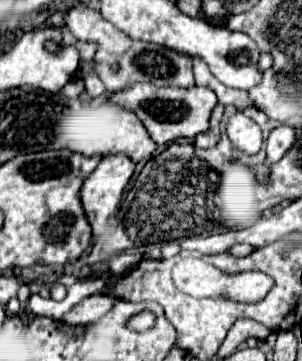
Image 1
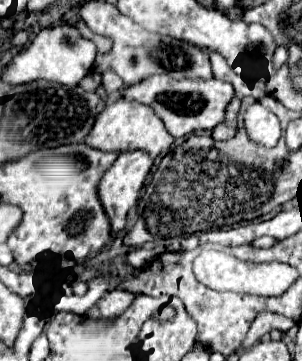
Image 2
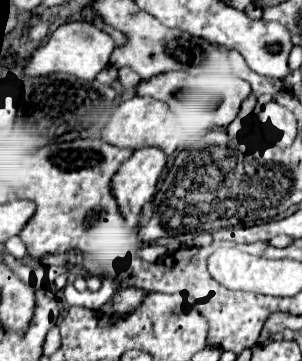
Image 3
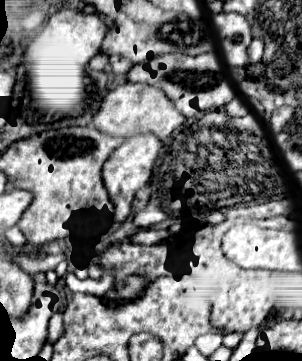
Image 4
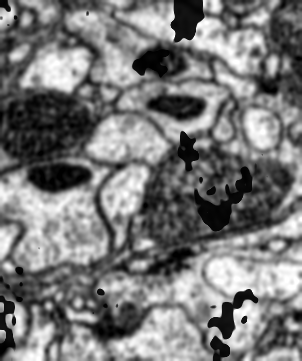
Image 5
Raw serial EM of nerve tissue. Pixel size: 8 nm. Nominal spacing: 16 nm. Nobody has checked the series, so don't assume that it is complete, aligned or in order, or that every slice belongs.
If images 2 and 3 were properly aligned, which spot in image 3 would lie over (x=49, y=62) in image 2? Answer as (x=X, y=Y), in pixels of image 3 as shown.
(x=67, y=56)

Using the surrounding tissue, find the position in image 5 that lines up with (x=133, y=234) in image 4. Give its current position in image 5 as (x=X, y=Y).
(x=130, y=261)

